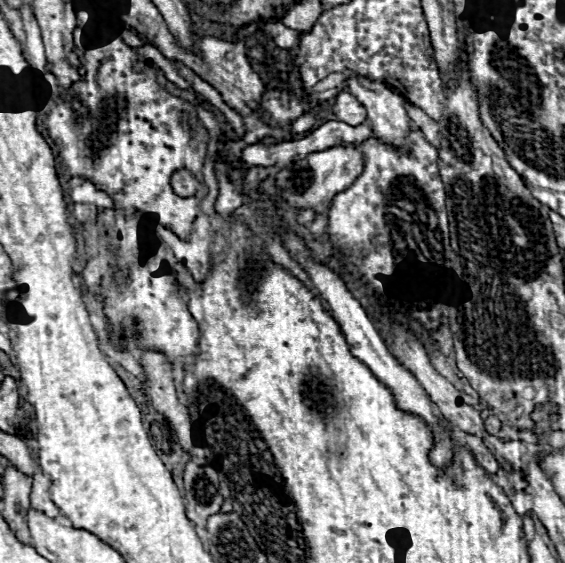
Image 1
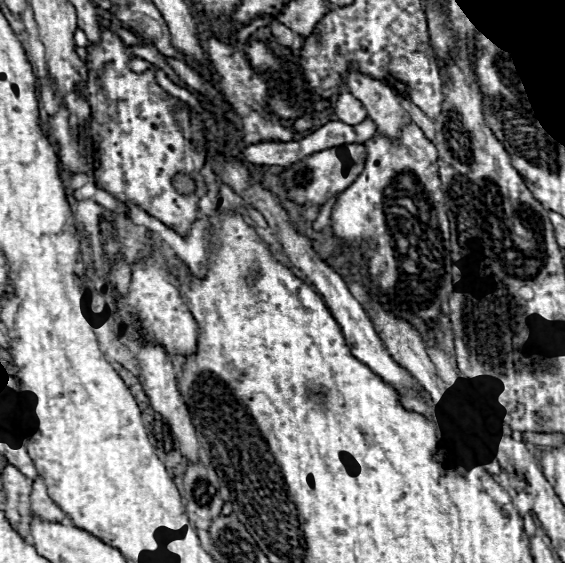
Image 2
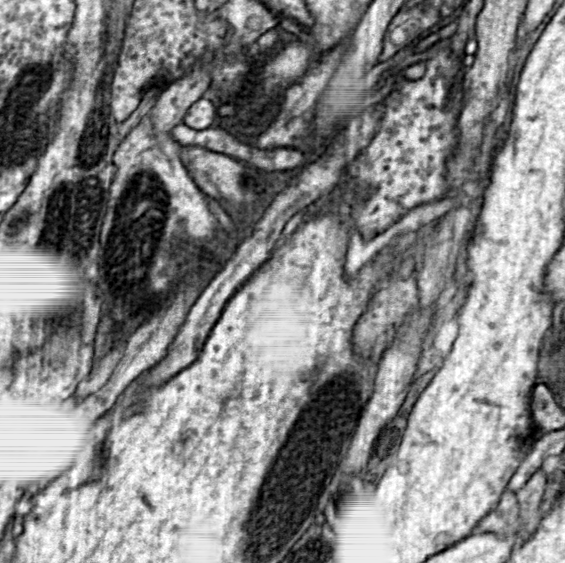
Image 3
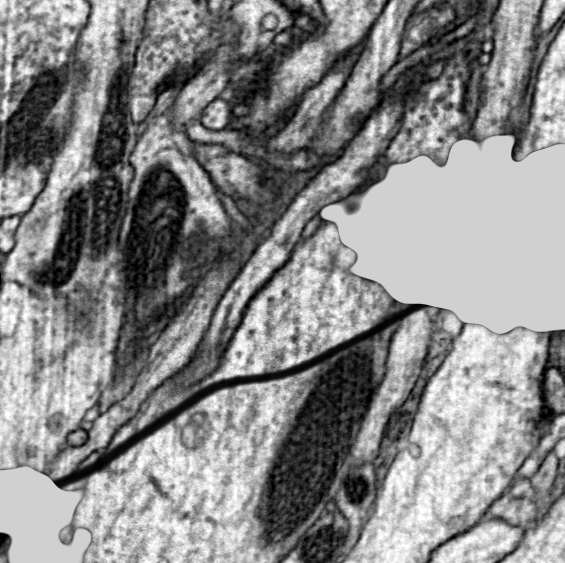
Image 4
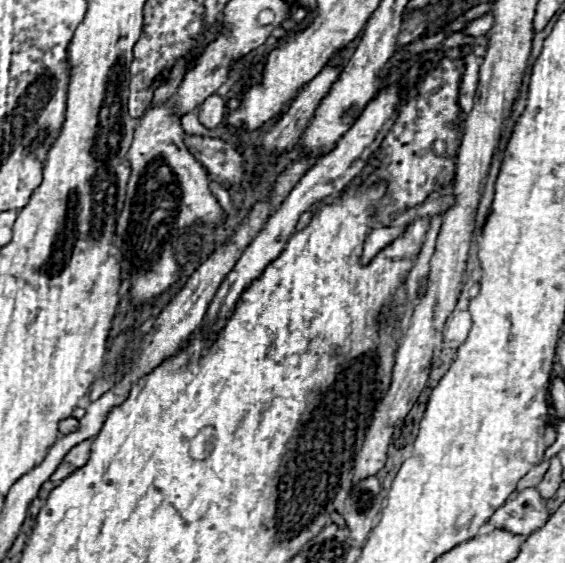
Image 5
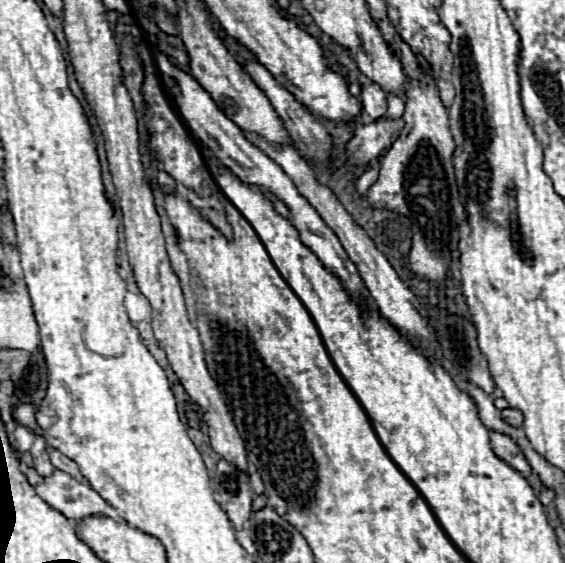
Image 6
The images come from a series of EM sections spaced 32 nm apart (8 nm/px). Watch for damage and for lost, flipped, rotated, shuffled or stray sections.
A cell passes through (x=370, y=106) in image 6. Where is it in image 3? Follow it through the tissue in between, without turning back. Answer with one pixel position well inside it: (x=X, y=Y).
(x=202, y=115)

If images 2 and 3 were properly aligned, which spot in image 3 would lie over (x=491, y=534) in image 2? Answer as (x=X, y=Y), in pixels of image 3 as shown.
(x=55, y=538)

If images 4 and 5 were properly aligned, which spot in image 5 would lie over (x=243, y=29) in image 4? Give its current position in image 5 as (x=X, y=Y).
(x=240, y=24)

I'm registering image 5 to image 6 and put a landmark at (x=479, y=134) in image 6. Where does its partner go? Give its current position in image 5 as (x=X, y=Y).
(x=103, y=145)

